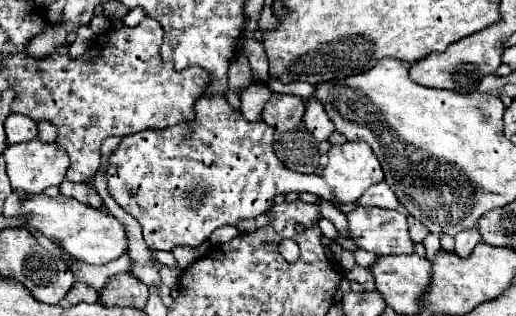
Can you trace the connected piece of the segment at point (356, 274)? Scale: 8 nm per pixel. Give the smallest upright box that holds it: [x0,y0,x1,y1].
[347,264,375,292]

